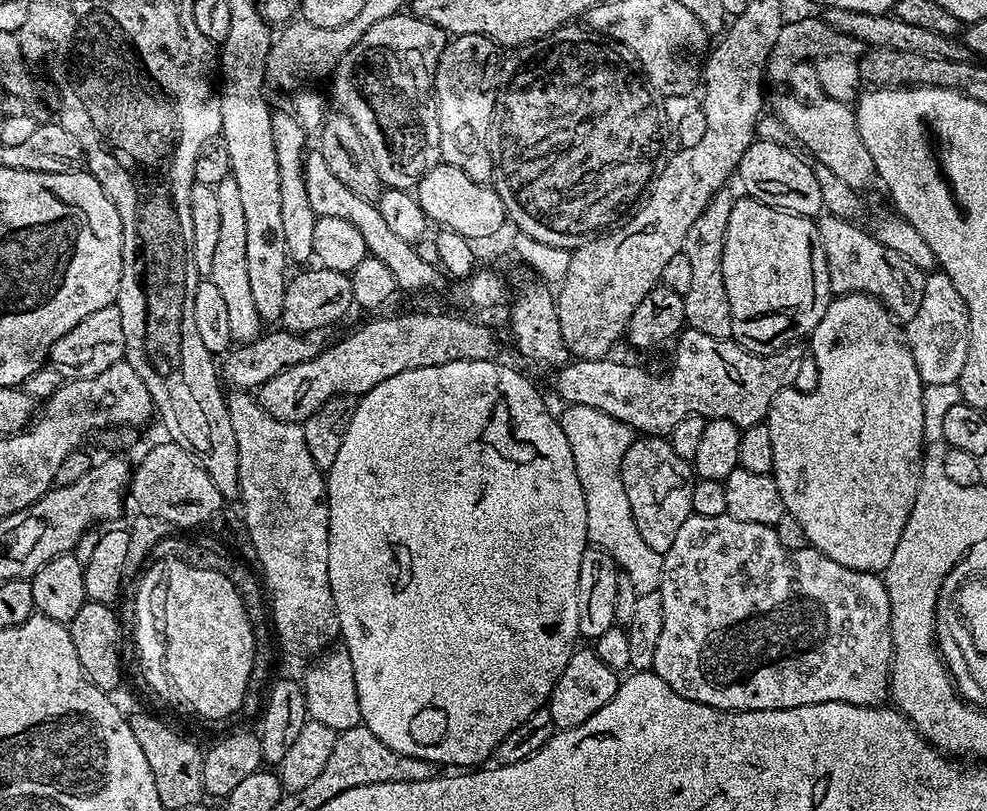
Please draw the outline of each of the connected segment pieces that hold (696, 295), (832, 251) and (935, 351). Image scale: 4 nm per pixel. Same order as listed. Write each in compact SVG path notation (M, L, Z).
M724 190L717 191L705 205L700 217L690 226L684 239L682 253L690 260L693 278L690 290L684 295L687 327L701 331L710 338L727 340L733 335L734 321L730 314L730 302L726 298L726 282L722 282L722 250L726 238L726 226L730 222L733 197Z
M821 215L818 220L818 244L822 249L822 260L828 263L828 284L833 293L867 292L879 298L889 312L904 304L904 272L900 272L900 260L892 251L884 252L869 232L848 226L837 216Z
M943 270L927 277L921 305L906 321L906 343L925 385L959 381L968 353L968 307L962 294L958 294L958 286Z

